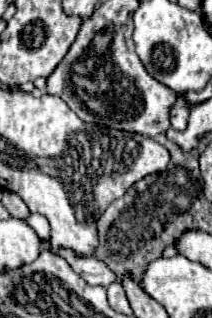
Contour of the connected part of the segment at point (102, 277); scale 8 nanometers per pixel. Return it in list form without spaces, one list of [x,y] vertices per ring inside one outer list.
[[[59,251],[59,257],[63,257],[71,265],[71,269],[77,275],[81,275],[89,285],[103,285],[103,287],[107,287],[113,281],[117,281],[113,271],[105,263],[97,261],[95,257],[71,255],[71,251]]]

